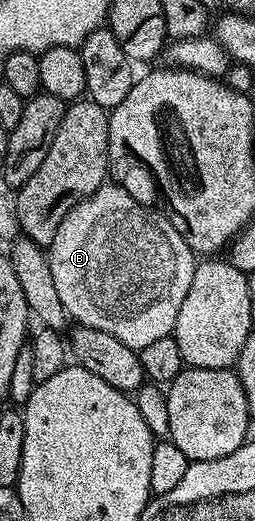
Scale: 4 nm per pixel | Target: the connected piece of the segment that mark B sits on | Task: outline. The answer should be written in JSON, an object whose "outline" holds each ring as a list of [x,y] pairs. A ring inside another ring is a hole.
{"outline":[[[105,182],[65,214],[65,222],[57,226],[57,234],[46,249],[47,264],[61,298],[61,309],[75,319],[76,325],[113,334],[125,346],[138,350],[174,333],[181,302],[185,302],[193,282],[197,256],[162,211],[146,208],[121,185],[111,183]]]}

